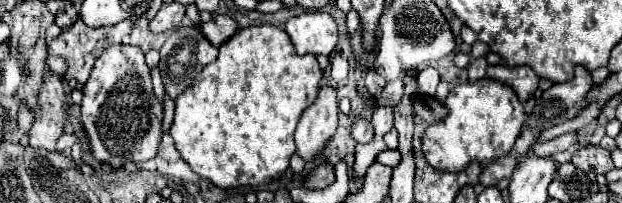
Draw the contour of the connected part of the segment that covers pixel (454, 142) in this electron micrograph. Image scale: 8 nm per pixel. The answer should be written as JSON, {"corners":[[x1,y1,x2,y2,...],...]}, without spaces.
{"corners":[[489,78,457,84,451,88,445,106,449,108,447,118,431,124,421,138,427,162,443,172,461,172,469,162,487,162,507,156,525,122,525,110,515,92]]}

